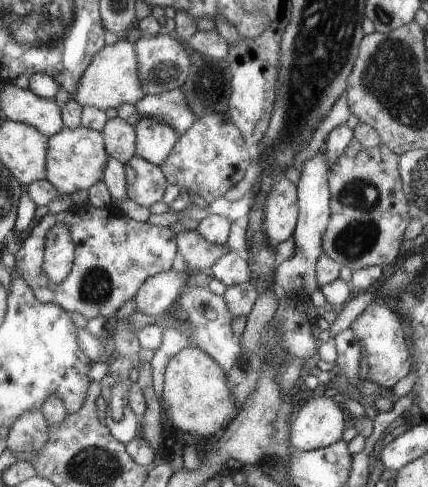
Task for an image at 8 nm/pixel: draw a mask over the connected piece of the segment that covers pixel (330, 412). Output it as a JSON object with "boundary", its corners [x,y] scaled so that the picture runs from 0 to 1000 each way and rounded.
{"boundary":[[[766,809],[729,817],[687,854],[675,910],[685,926],[729,926],[780,914],[799,901],[804,842]]]}

